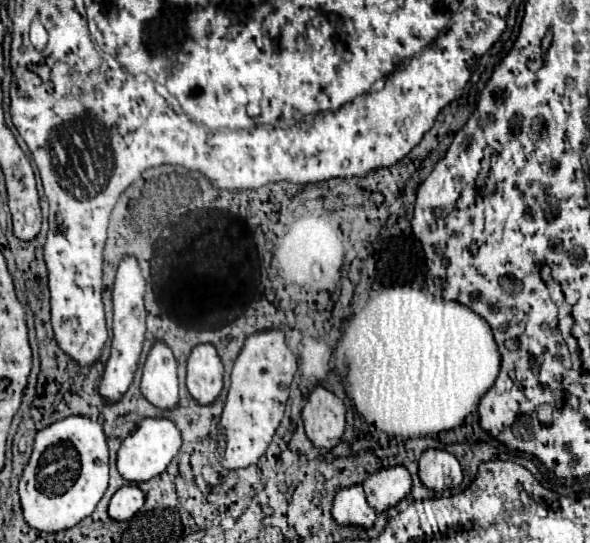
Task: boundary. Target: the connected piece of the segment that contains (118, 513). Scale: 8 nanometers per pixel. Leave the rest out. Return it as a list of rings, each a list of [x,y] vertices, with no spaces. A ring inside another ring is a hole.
[[[122,486],[108,504],[112,520],[130,520],[144,506],[144,492],[138,486]]]

